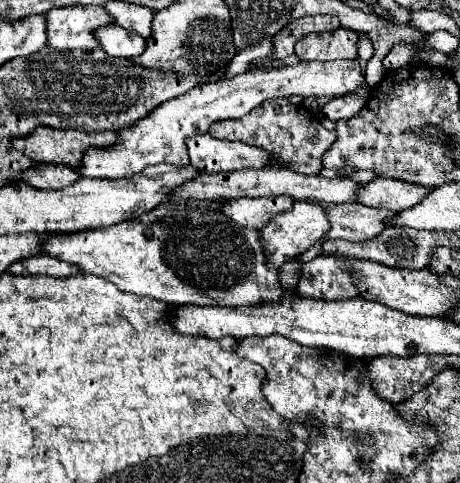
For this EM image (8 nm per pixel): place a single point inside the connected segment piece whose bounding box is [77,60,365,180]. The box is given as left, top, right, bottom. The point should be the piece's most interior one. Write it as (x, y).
(159, 138)

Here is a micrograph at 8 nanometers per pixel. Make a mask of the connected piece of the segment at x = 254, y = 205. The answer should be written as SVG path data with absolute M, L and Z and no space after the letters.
M265 196L265 198L237 198L229 200L221 206L221 212L237 222L239 226L261 230L265 224L293 206L293 198L289 196Z

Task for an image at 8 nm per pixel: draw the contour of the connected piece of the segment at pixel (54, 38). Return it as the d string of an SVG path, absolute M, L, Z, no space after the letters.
M65 6L49 10L47 22L47 44L55 50L89 50L97 48L93 28L111 24L103 6Z

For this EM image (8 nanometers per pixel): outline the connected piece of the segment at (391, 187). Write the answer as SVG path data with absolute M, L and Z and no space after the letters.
M375 178L367 184L361 184L357 190L357 202L365 206L385 208L391 212L401 212L405 208L415 206L425 194L429 194L431 188L401 182L401 180L387 180L387 178Z

